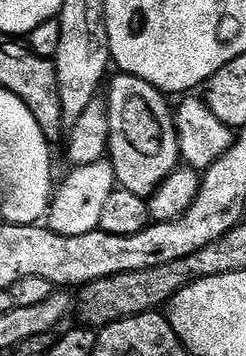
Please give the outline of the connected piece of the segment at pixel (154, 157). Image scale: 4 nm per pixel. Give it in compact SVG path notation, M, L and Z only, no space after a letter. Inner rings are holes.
M117 72L108 79L107 90L108 86L109 95L103 98L109 113L107 161L113 165L113 176L120 189L147 200L181 162L174 111L165 103L166 95L147 84L147 80Z

